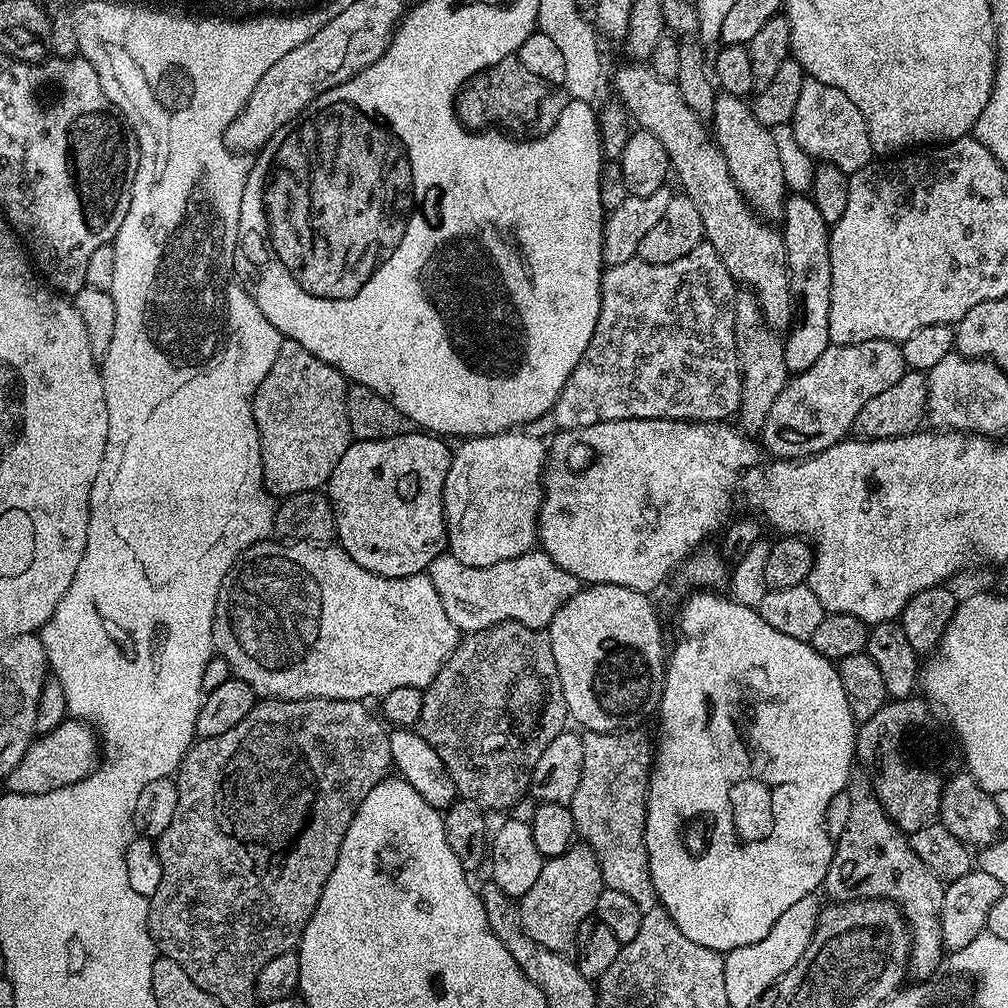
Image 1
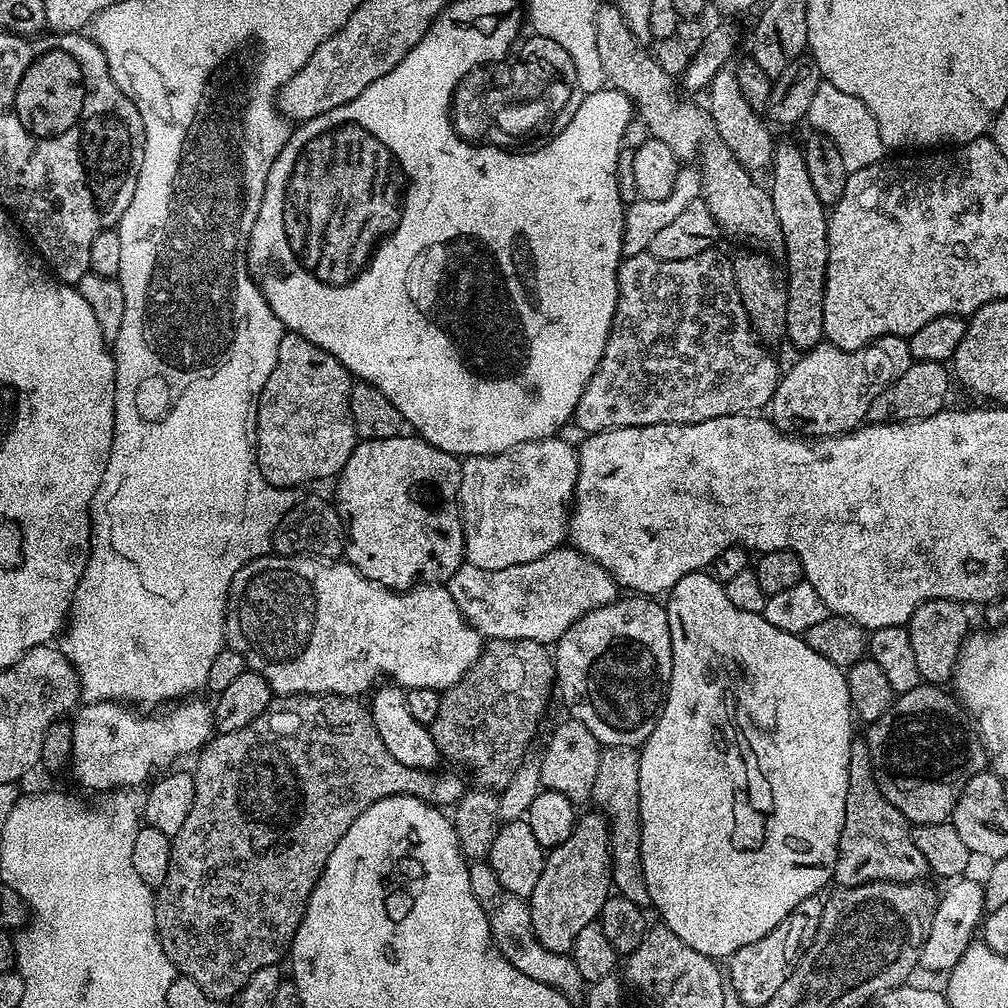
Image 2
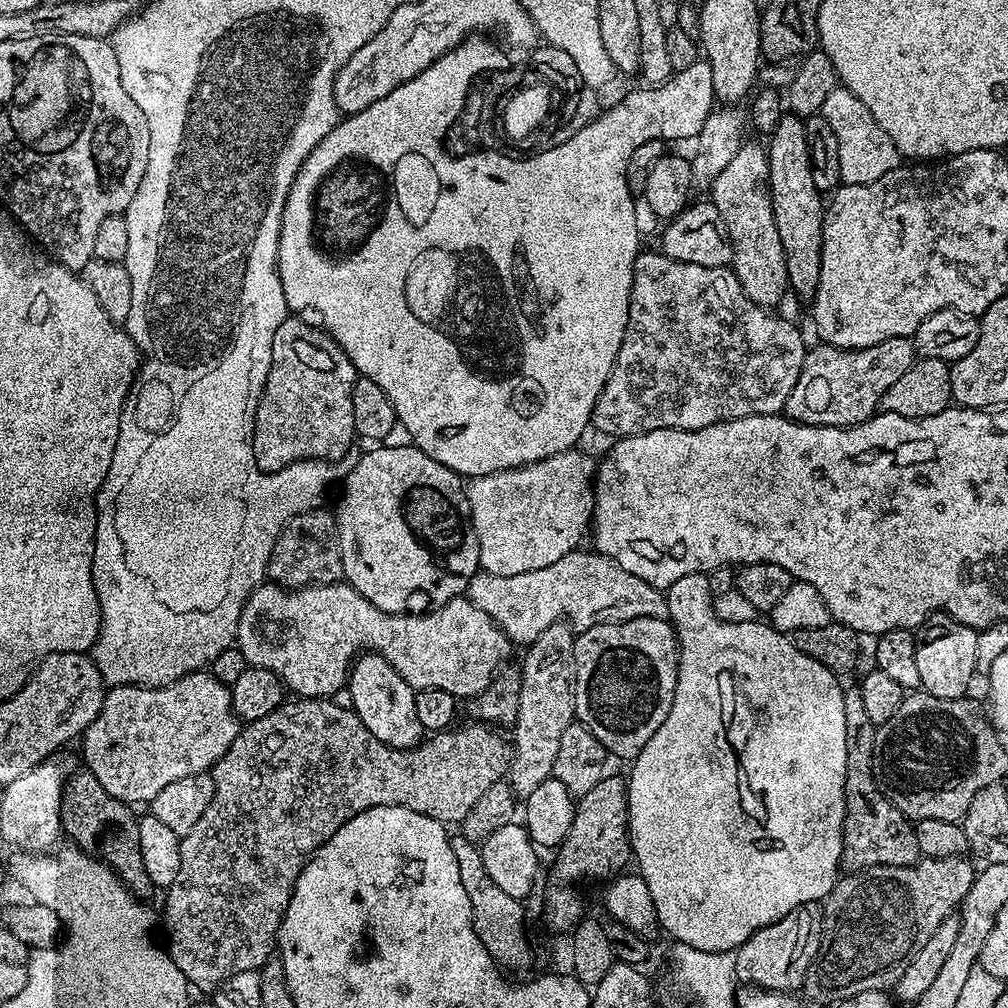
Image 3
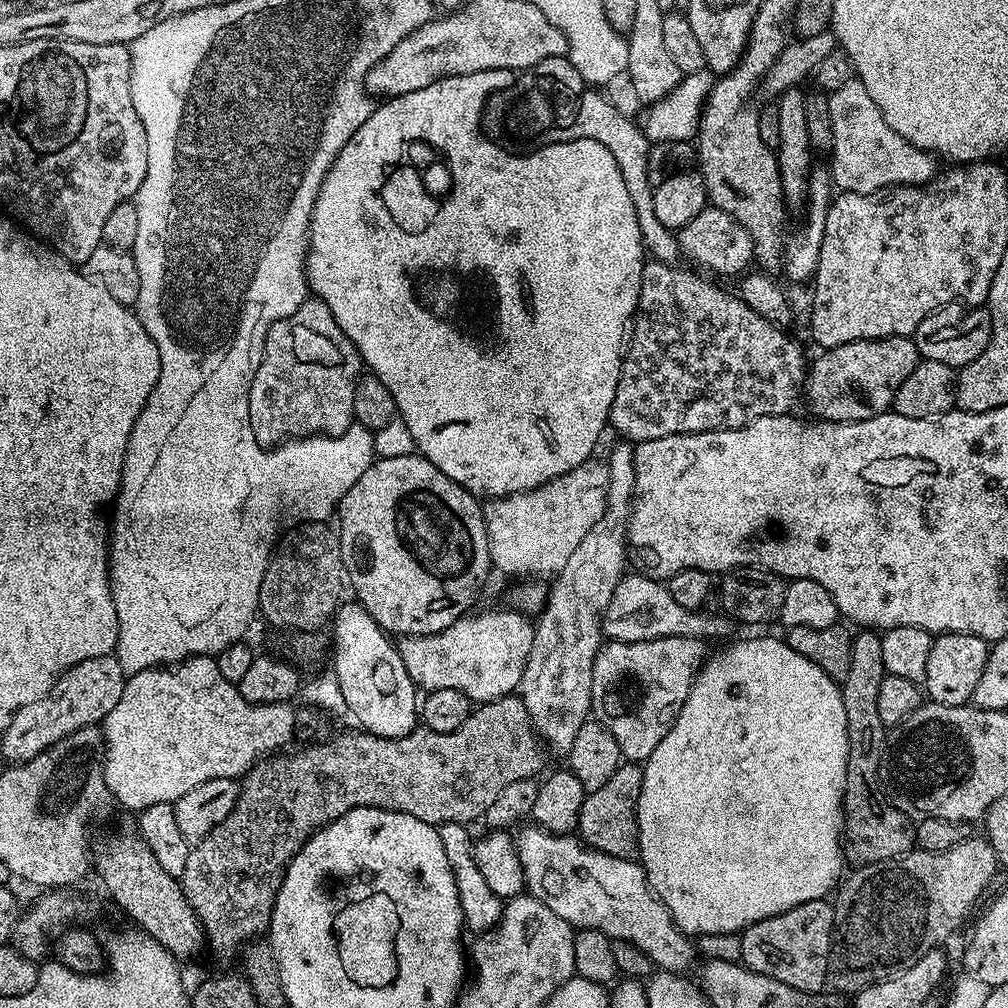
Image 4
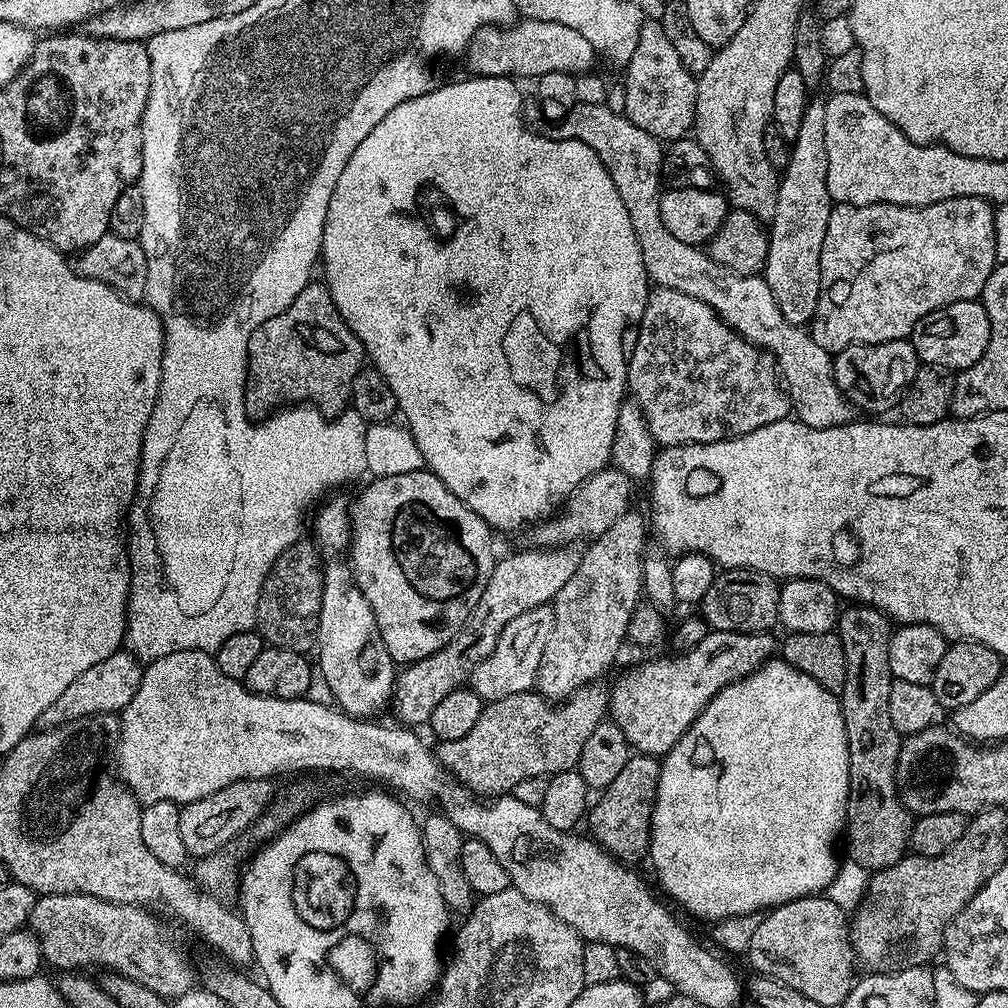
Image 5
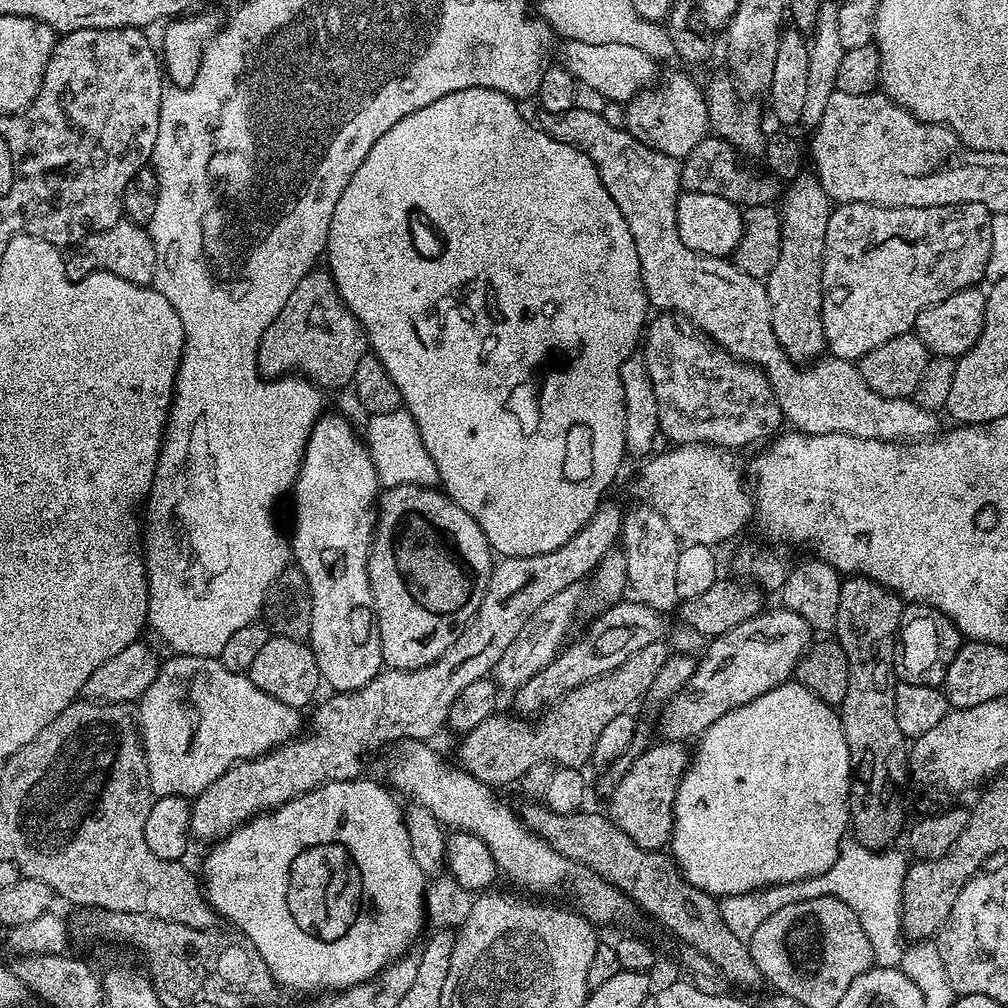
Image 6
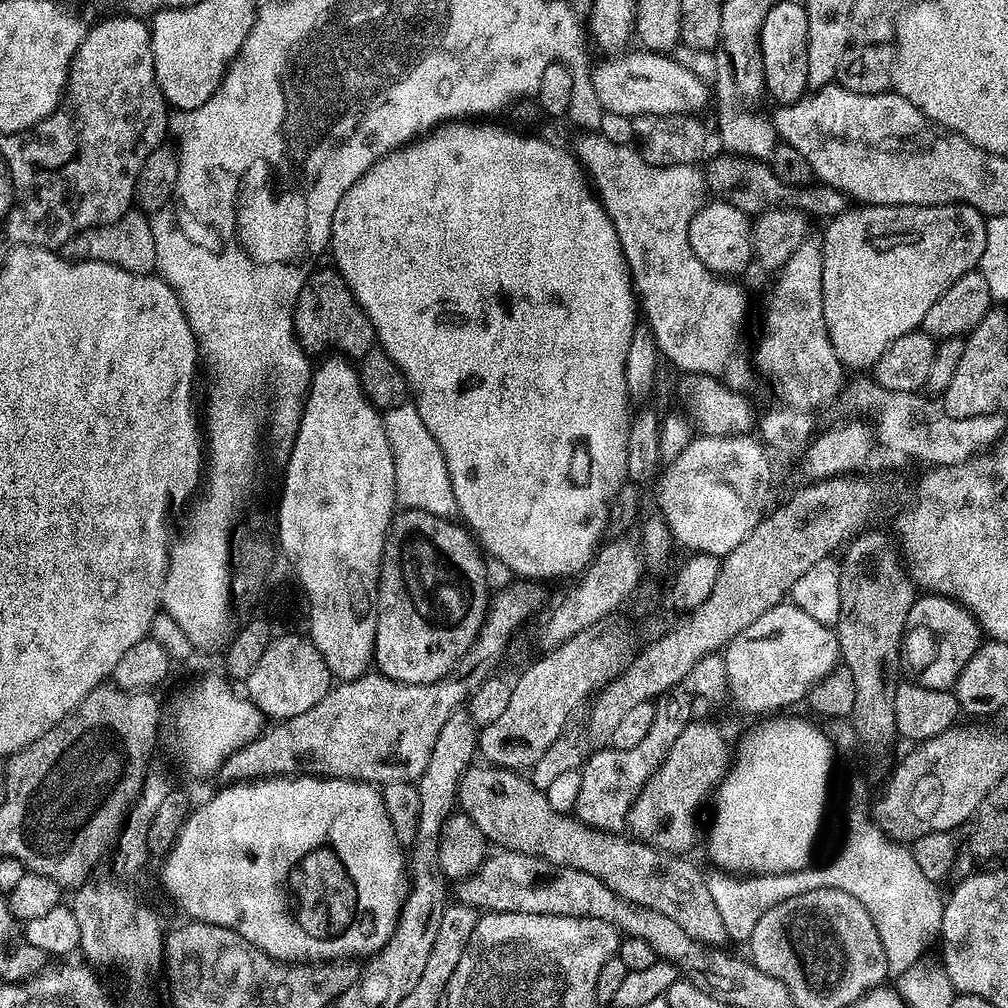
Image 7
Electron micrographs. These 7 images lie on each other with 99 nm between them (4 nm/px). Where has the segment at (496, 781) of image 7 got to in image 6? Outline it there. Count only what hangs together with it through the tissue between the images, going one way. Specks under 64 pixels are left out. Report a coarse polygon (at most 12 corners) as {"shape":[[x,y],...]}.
{"shape":[[605,813],[520,816],[552,849],[614,885],[714,962],[729,985],[763,986],[719,901]]}

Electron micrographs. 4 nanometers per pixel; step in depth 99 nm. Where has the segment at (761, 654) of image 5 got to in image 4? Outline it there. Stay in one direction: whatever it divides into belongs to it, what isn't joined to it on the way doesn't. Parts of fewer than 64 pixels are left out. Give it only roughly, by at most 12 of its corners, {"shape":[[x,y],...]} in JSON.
{"shape":[[608,640],[591,715],[625,761],[666,738],[705,641]]}

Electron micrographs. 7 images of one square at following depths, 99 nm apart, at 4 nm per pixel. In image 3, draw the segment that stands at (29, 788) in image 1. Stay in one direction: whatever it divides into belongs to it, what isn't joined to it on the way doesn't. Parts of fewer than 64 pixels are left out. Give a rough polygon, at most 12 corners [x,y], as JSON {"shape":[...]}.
{"shape":[[211,671],[118,684],[83,763],[123,804],[208,772],[241,721]]}

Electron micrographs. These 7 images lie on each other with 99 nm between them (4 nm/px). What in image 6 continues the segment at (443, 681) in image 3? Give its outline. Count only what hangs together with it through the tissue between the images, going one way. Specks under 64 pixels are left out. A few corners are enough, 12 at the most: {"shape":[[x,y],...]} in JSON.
{"shape":[[579,587],[538,606],[494,679],[520,688],[545,668],[569,639]]}

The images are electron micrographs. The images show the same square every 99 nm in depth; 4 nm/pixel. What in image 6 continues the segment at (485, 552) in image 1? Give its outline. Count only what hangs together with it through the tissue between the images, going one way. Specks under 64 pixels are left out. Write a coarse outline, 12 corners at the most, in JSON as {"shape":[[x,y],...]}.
{"shape":[[681,444],[643,461],[639,499],[684,544],[754,516],[739,455]]}

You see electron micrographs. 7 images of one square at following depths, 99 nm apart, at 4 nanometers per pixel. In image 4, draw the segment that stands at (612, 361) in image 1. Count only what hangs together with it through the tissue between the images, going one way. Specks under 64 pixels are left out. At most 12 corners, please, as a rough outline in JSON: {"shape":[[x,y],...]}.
{"shape":[[648,262],[608,415],[628,442],[793,411],[800,348]]}

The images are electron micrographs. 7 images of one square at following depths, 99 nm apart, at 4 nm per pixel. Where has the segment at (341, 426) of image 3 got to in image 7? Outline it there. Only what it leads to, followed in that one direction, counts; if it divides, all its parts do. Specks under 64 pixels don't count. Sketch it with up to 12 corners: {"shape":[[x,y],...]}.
{"shape":[[332,266],[308,275],[296,336],[308,350],[359,358],[377,343],[370,318]]}

